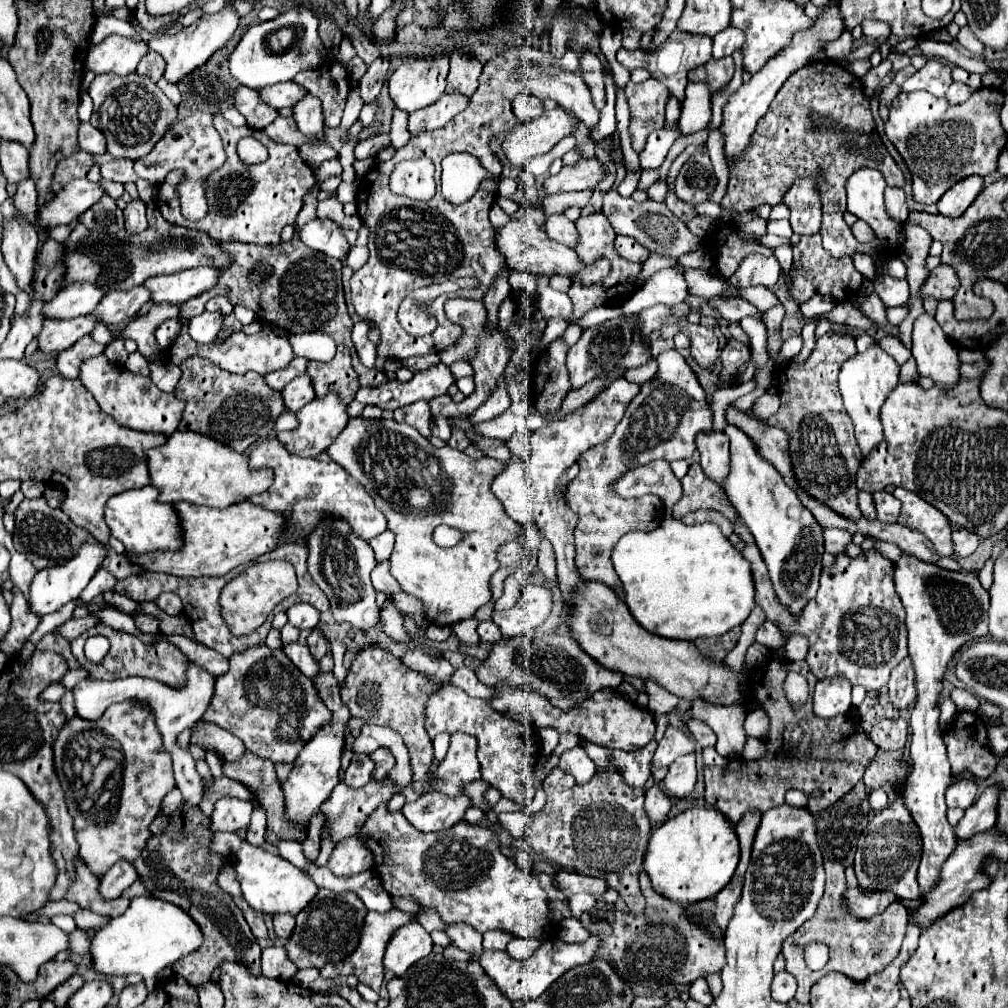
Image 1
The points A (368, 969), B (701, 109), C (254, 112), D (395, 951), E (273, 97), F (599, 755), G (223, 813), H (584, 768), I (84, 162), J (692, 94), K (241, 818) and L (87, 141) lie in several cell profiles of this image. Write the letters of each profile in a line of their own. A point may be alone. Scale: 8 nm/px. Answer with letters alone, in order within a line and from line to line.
A
B J
C
D
E
F
G K
H
I
L

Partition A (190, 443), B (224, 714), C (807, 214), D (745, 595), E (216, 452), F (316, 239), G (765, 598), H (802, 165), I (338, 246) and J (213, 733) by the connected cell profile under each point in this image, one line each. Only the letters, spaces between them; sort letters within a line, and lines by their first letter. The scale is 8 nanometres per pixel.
A E
B
C
D
F I
G
H
J

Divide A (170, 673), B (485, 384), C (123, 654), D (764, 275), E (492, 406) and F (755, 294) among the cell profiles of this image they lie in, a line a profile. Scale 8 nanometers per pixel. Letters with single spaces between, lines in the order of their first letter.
A C
B
D
E
F

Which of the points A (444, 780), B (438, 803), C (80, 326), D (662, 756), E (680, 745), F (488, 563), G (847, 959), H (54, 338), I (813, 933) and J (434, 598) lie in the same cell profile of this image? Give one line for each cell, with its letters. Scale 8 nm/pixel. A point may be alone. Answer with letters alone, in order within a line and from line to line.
A
B
C H
D E
F J
G I

